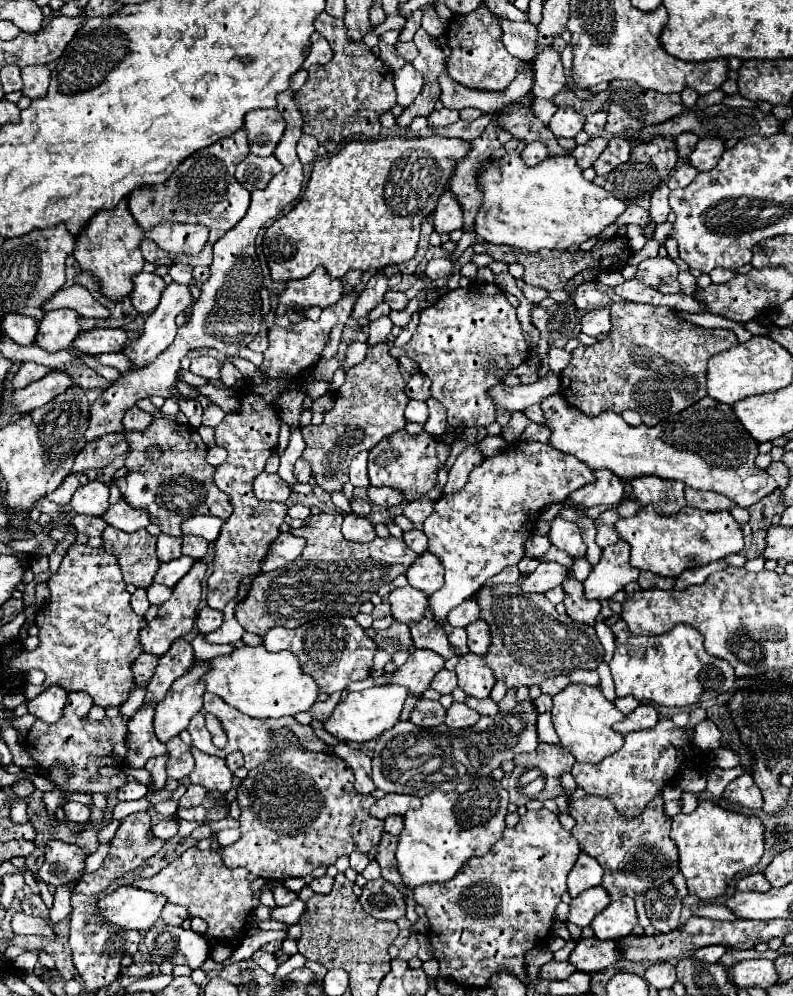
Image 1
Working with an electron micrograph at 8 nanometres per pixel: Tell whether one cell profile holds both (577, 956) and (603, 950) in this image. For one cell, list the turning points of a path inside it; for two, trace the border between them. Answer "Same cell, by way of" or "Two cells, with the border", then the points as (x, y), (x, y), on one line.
Same cell, by way of (590, 952)

